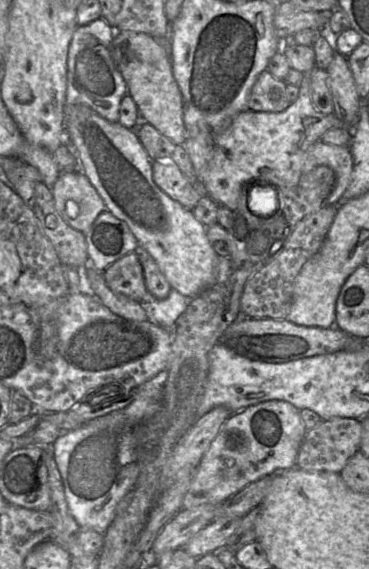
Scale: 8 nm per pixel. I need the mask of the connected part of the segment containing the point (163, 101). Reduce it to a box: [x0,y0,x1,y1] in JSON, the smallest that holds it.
[110,31,186,144]

